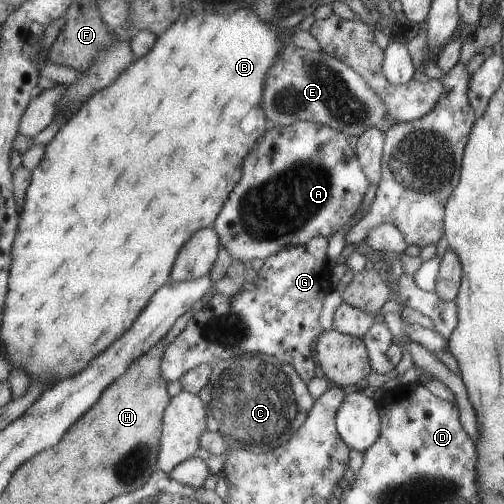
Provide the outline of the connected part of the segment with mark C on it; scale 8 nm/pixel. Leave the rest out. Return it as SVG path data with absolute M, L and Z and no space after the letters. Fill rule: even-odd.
M246 353L212 367L211 380L199 396L207 406L208 431L221 433L232 448L270 452L283 446L305 424L315 405L298 371L270 355Z

